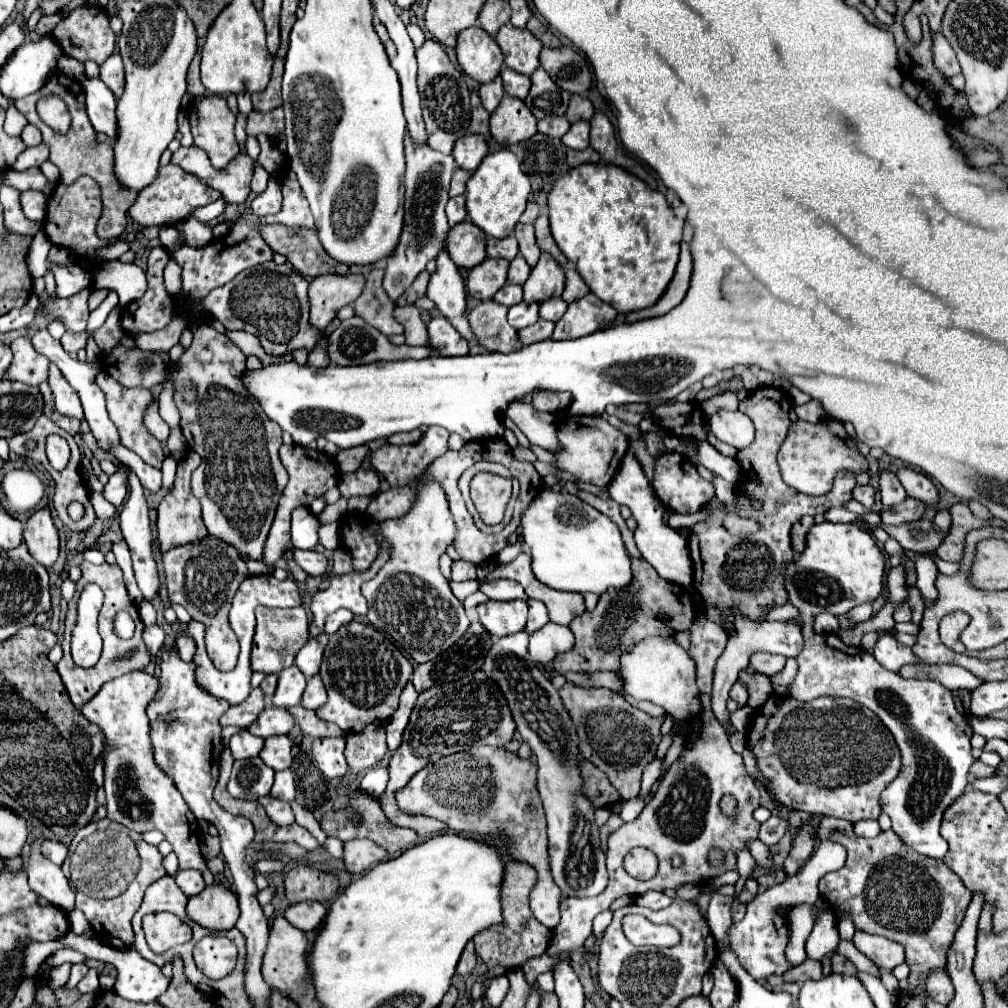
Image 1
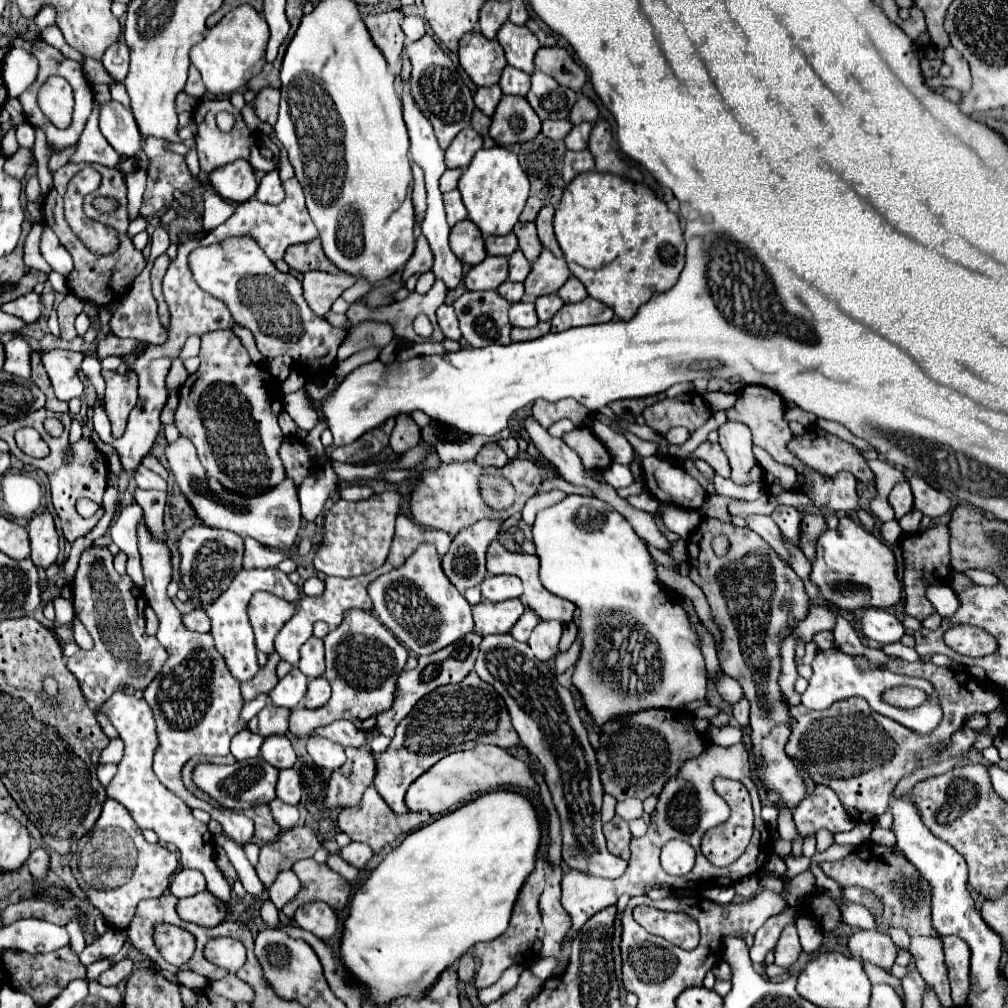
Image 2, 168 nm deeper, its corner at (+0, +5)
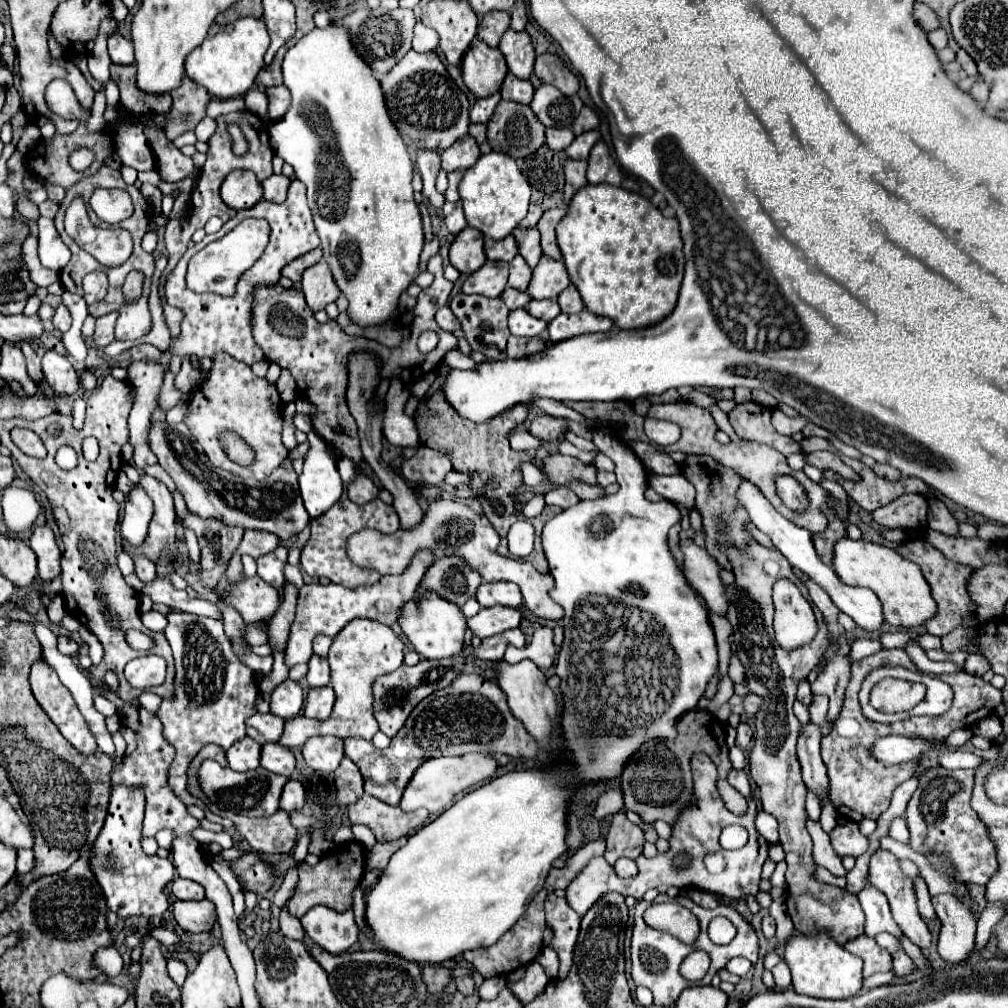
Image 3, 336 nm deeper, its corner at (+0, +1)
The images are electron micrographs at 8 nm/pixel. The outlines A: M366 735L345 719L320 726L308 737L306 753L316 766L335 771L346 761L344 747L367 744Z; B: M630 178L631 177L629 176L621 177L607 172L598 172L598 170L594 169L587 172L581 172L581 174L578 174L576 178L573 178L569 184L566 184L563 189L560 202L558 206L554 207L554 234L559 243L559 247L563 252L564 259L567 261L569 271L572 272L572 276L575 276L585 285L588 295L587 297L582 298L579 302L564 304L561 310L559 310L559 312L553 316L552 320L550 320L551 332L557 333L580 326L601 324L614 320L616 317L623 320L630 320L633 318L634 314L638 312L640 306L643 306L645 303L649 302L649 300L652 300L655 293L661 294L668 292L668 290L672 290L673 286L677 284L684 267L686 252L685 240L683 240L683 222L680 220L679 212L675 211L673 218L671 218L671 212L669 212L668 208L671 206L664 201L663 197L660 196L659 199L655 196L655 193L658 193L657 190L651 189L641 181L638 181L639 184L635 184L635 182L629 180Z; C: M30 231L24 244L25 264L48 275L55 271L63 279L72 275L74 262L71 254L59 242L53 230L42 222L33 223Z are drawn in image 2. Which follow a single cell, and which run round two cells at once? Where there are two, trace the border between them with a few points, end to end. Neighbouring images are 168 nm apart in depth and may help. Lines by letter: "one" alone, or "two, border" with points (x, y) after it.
A: two, border (312, 735), (322, 735), (337, 741), (343, 747)
B: two, border (587, 295), (603, 301), (616, 316)
C: two, border (44, 225), (39, 249), (42, 257), (52, 270)

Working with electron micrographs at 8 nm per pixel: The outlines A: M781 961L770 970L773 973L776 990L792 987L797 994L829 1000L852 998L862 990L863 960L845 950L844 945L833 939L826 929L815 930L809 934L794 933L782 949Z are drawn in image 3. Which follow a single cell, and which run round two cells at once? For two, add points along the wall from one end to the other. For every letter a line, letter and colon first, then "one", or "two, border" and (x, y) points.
A: two, border (783, 958), (790, 971), (792, 986)

